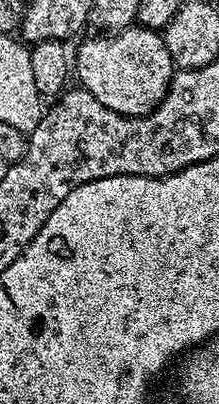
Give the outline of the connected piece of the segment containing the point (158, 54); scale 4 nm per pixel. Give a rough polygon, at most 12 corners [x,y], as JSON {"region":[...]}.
{"region":[[157,31],[86,41],[76,76],[108,110],[146,116],[176,71]]}

